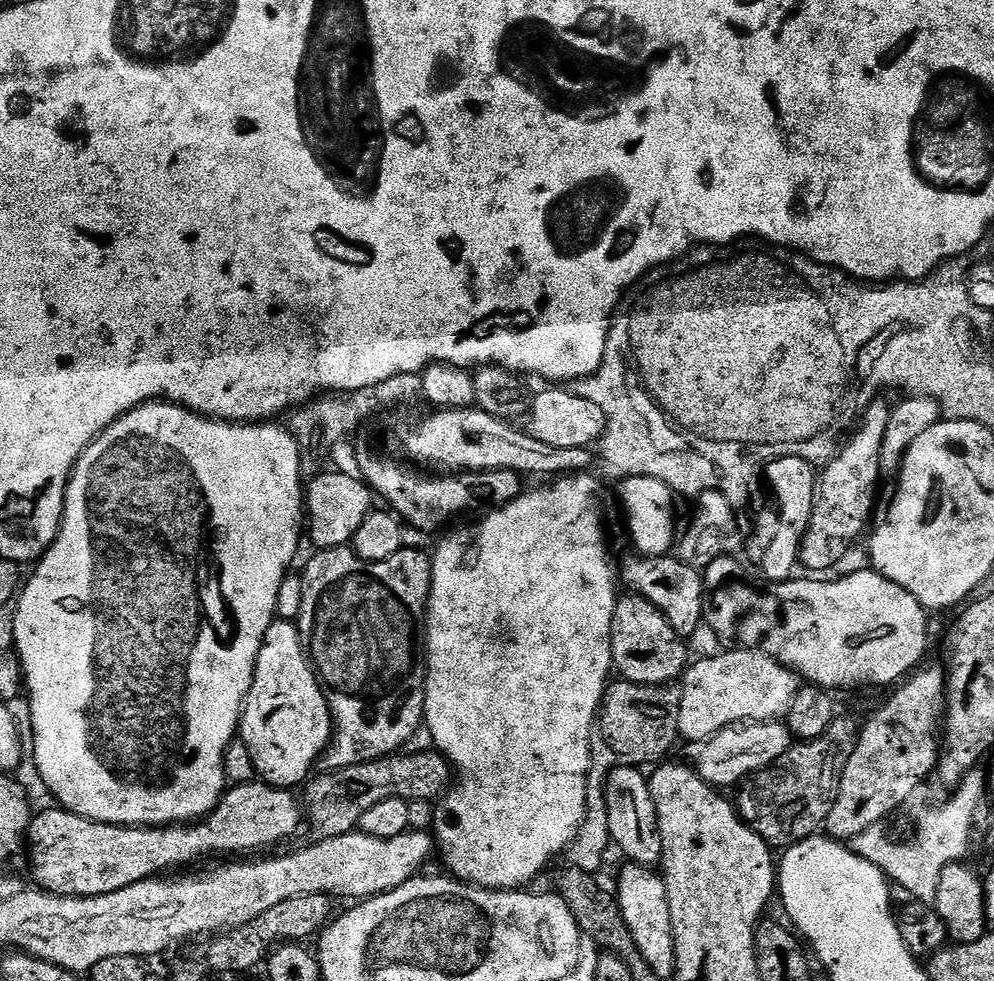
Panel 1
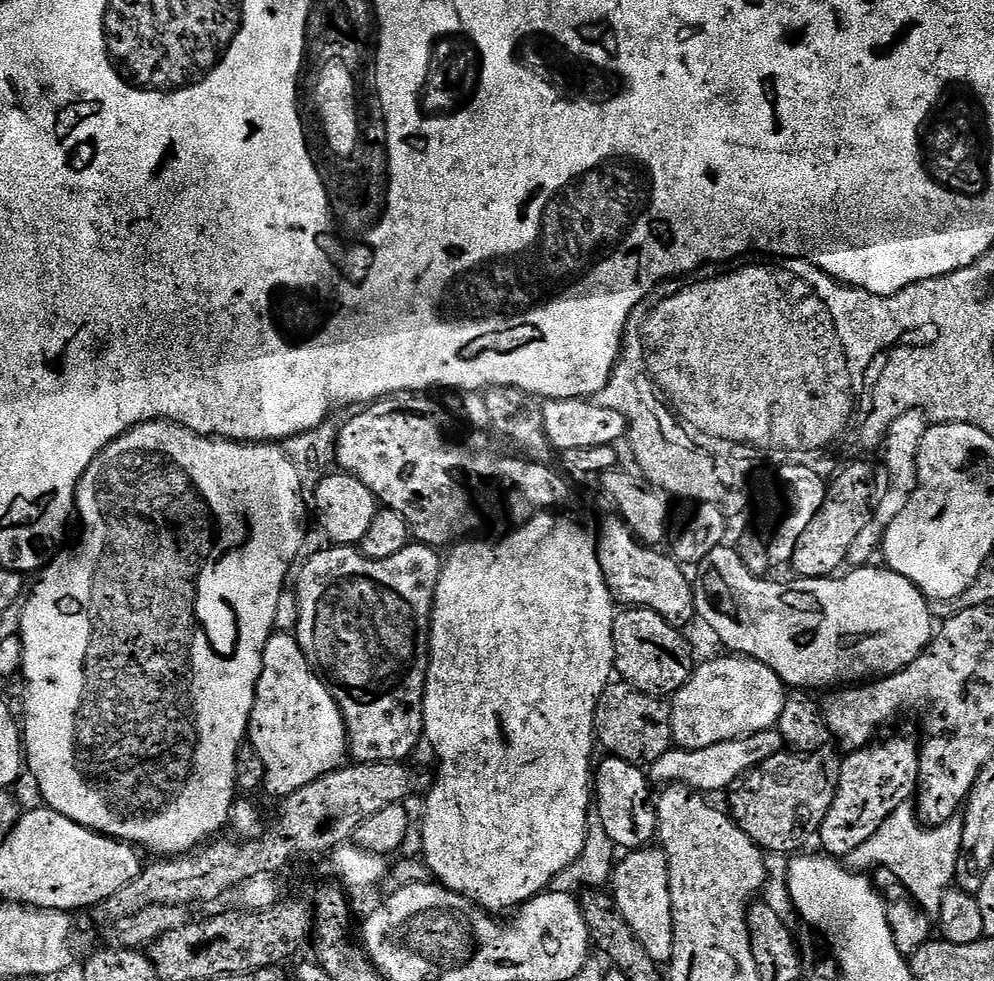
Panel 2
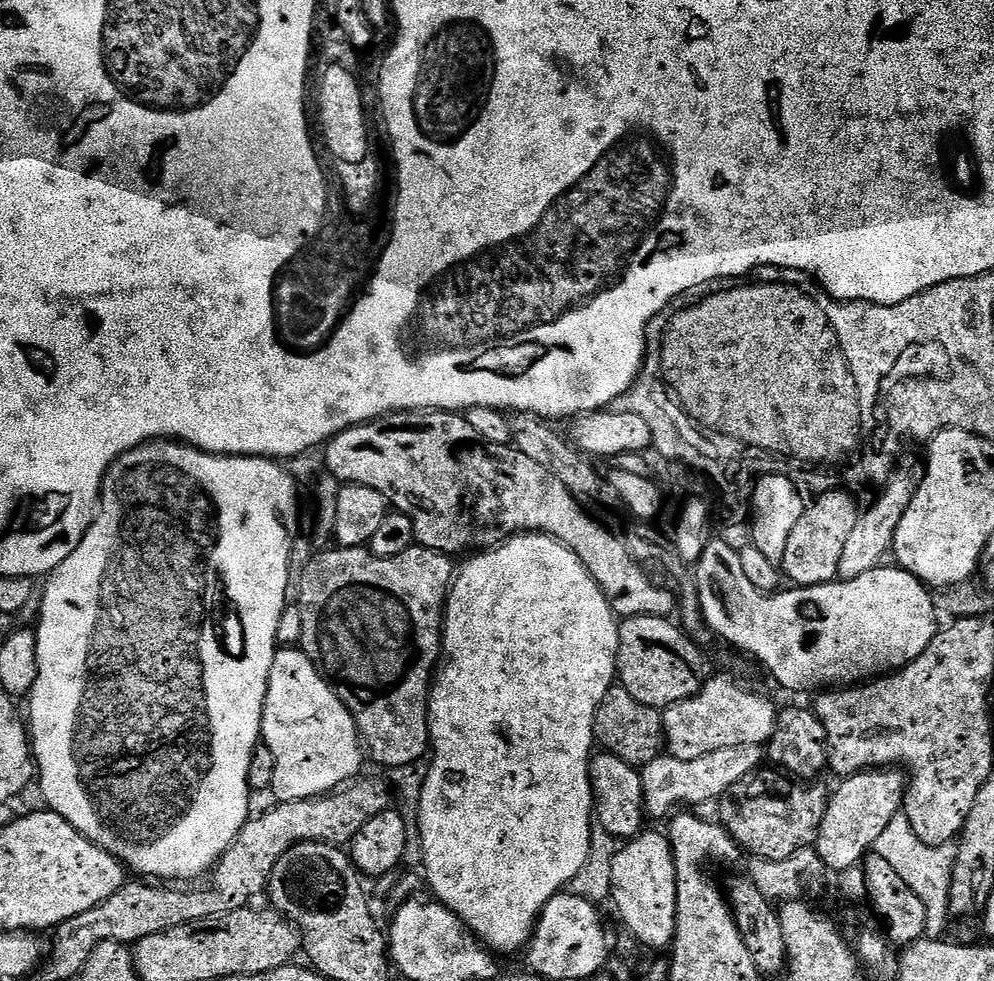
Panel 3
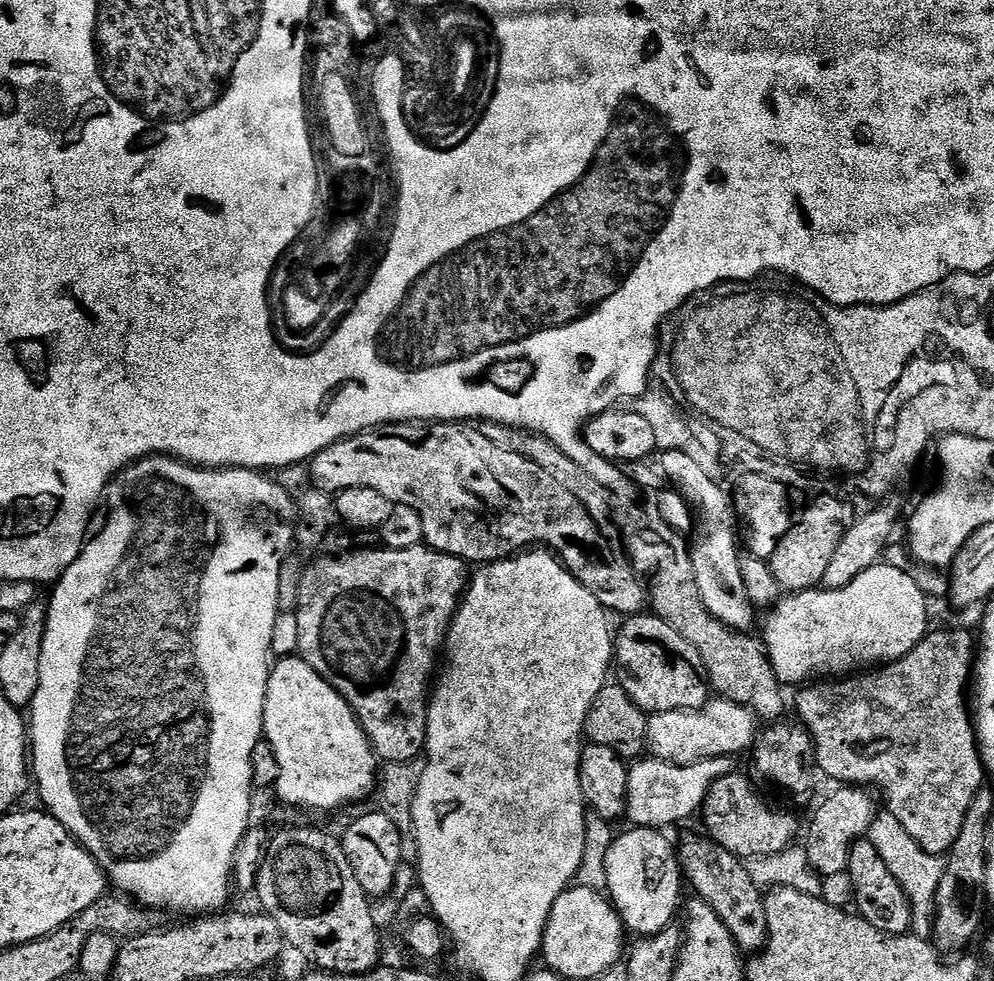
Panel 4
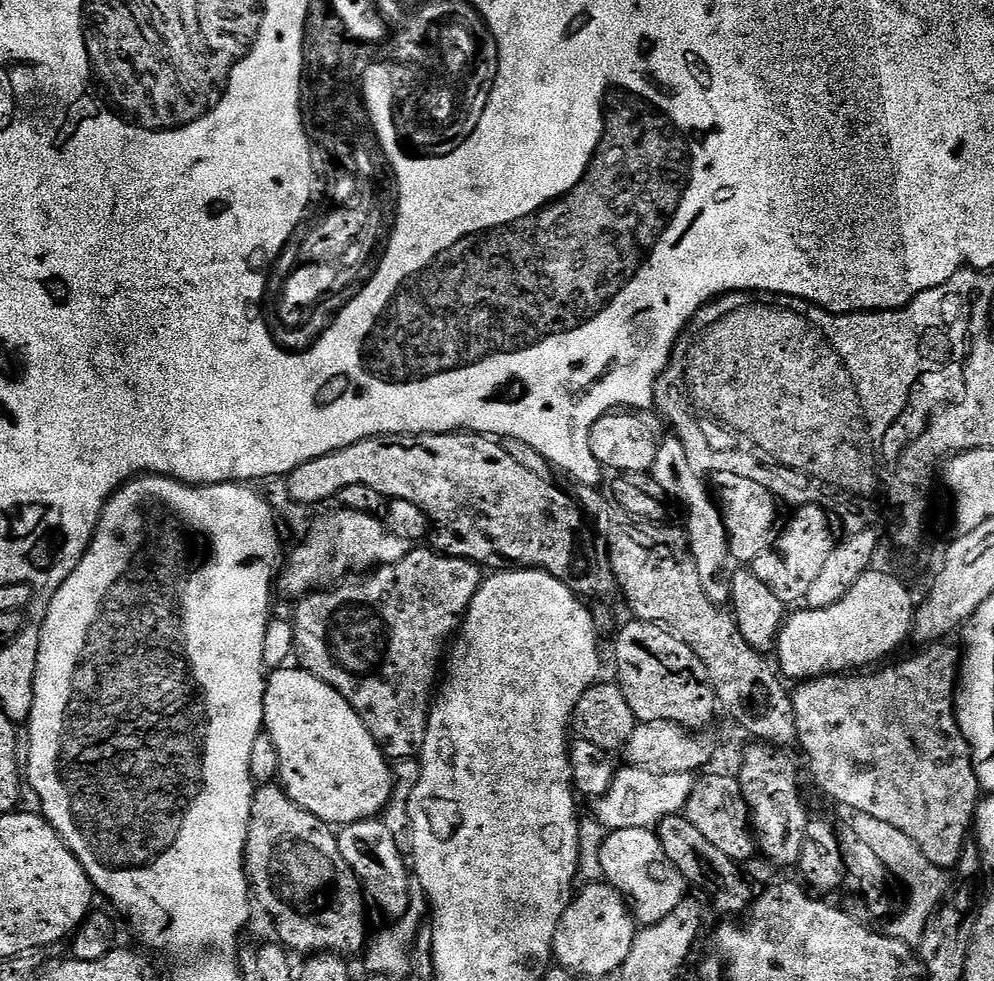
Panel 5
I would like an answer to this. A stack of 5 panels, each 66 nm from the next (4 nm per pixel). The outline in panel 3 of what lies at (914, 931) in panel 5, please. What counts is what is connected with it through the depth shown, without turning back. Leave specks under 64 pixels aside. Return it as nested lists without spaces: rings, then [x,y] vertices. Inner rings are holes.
[[[902,814],[896,815],[893,820],[886,822],[886,826],[876,839],[874,845],[874,855],[883,858],[885,862],[890,862],[890,867],[922,898],[922,906],[926,906],[926,926],[925,933],[932,938],[940,938],[945,935],[944,927],[950,923],[948,914],[948,898],[950,894],[950,878],[952,877],[952,867],[956,850],[952,844],[939,844],[930,846],[914,834],[910,822]]]

